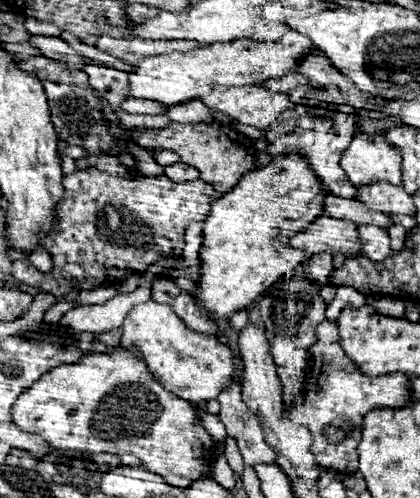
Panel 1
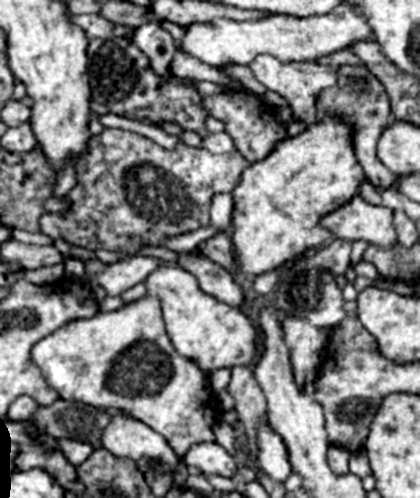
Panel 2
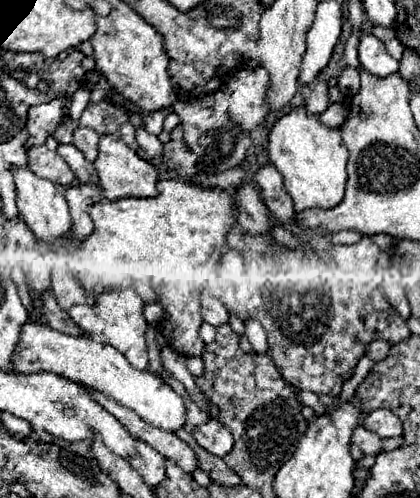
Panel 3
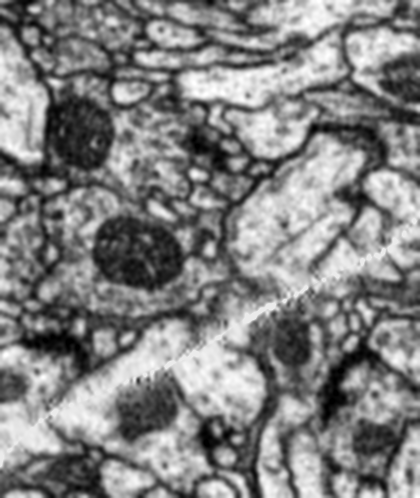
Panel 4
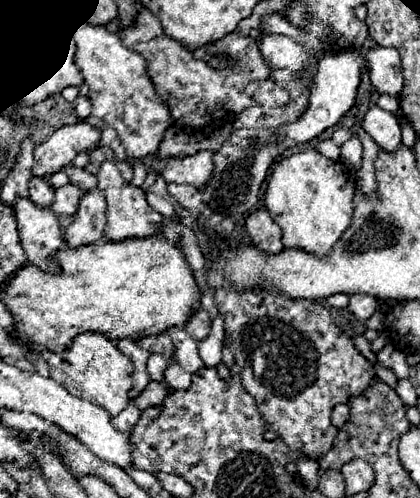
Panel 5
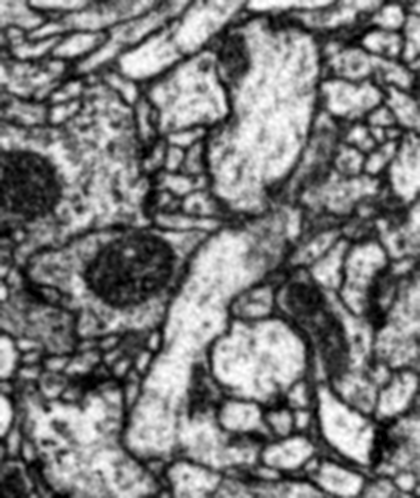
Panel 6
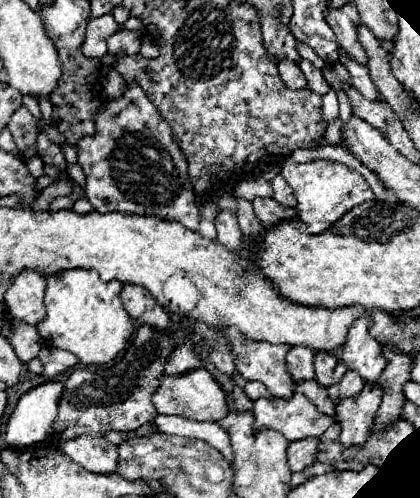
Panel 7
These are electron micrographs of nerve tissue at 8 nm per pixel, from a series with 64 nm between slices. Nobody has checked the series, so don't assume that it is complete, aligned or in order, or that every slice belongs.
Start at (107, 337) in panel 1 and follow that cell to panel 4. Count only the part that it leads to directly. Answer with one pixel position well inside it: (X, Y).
(127, 339)

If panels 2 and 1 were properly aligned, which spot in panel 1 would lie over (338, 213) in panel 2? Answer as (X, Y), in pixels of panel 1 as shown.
(311, 236)

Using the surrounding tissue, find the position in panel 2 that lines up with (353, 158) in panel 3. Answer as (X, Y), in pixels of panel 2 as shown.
(175, 358)

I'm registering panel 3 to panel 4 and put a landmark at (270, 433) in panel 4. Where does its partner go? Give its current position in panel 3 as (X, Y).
(299, 79)

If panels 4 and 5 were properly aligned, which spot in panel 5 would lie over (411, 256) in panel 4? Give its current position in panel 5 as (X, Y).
(81, 182)

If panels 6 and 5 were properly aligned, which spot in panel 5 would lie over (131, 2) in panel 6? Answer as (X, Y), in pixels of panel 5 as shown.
(38, 463)

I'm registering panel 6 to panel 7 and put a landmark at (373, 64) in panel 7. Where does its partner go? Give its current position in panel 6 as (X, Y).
(79, 26)

